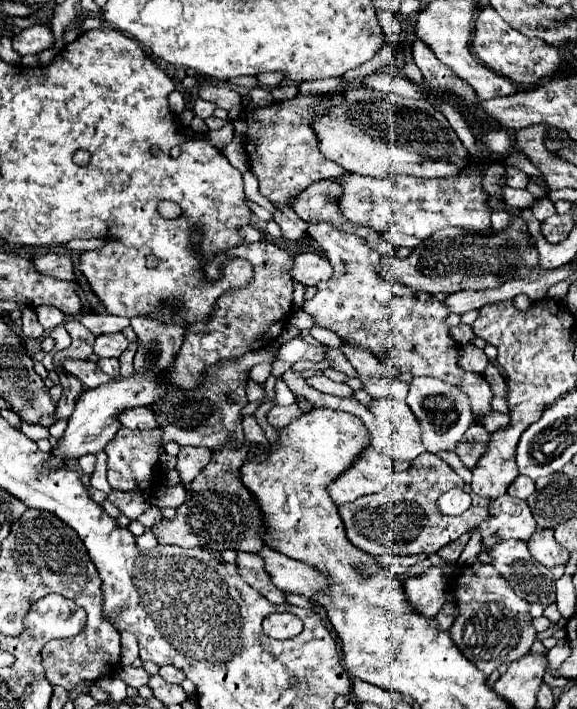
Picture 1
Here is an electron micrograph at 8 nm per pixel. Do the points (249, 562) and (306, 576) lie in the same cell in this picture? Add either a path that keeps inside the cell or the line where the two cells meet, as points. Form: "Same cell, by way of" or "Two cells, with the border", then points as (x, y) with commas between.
Two cells, with the border (256, 552), (256, 555), (262, 558), (264, 569), (268, 573), (271, 582), (286, 594)

